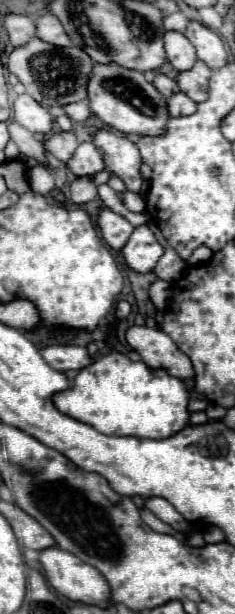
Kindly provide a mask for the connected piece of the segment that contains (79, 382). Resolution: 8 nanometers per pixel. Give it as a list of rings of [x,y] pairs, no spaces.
[[[122,353],[98,357],[74,377],[72,387],[54,393],[52,401],[60,413],[108,435],[160,439],[170,437],[188,423],[186,385],[176,377],[168,377],[164,369],[150,369],[142,361],[130,361]]]

